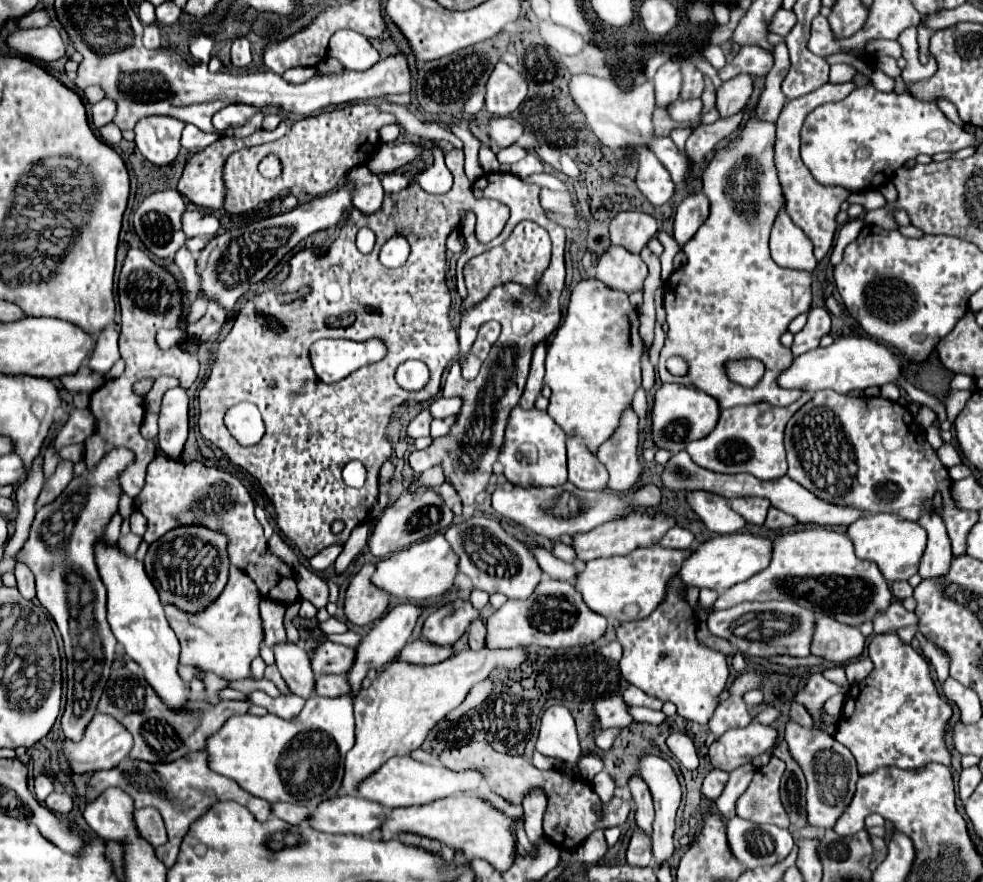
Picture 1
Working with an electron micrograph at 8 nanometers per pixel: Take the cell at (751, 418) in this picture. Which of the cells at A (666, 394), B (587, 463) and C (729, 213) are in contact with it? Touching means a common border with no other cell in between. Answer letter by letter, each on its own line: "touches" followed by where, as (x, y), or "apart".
A: touches (707, 434)
B: apart
C: touches (765, 403)

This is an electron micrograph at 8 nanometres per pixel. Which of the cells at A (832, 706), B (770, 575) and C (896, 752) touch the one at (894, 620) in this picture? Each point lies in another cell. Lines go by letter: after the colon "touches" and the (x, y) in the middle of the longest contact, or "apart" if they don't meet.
A: apart
B: touches (880, 611)
C: touches (885, 632)

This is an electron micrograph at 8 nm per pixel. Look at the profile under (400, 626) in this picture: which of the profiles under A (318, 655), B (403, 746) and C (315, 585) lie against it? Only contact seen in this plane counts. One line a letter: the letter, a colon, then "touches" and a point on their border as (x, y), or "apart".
A: touches (353, 661)
B: touches (387, 664)
C: apart

